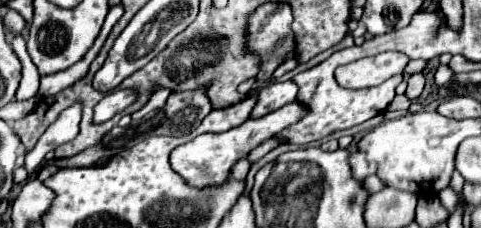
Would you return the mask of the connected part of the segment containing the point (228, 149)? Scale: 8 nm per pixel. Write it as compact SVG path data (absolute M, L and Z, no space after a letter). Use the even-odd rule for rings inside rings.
M292 101L290 105L286 105L274 113L268 113L268 115L258 117L258 119L248 119L246 123L242 123L230 131L198 135L196 139L192 139L186 145L180 145L172 151L172 155L170 155L172 169L180 177L184 177L186 183L190 183L190 187L196 187L196 189L220 187L222 183L230 181L232 167L234 167L234 163L238 163L238 159L246 159L252 149L262 145L266 139L278 135L280 131L292 127L294 123L298 123L306 115L308 115L308 107L300 101Z

